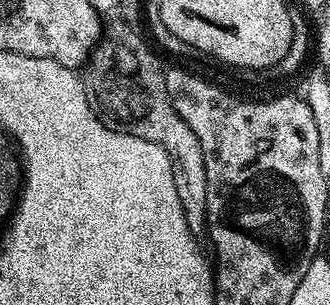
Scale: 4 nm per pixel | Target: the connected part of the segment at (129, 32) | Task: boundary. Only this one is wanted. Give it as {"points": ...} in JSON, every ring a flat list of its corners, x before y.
{"points":[[124,22,116,23,106,25,102,40,81,72,89,106,106,128,112,128,121,136,145,138,145,142,153,142,171,155,173,186,177,189,177,198,181,198,185,222,189,222,189,230,197,238,206,237,205,154,197,142,197,134,193,134,185,118,173,110,173,102,167,93,165,64,155,57,156,49,150,43,147,45,134,27]]}

